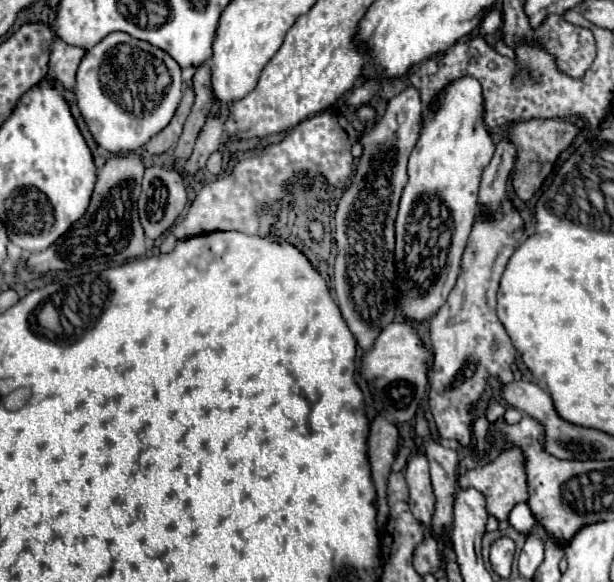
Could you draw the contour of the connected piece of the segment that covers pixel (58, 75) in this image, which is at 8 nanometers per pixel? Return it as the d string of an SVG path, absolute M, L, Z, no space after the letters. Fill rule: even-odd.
M54 36L54 44L50 46L50 70L46 78L54 80L58 86L72 90L76 86L76 72L82 58L84 58L82 48L68 46L66 42Z

